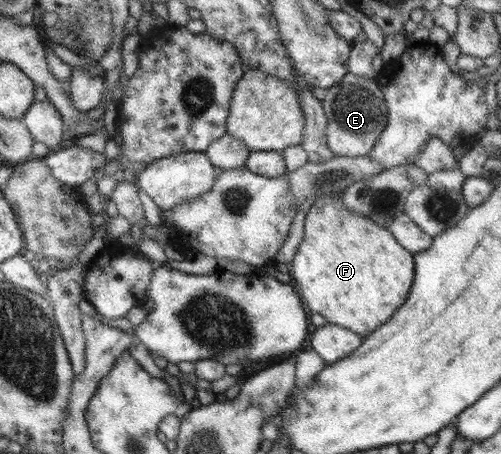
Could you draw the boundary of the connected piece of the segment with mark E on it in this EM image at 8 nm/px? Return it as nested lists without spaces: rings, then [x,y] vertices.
[[[347,72],[343,79],[327,89],[322,104],[328,119],[326,136],[334,155],[359,157],[372,151],[388,124],[388,107],[382,86],[377,79]]]

